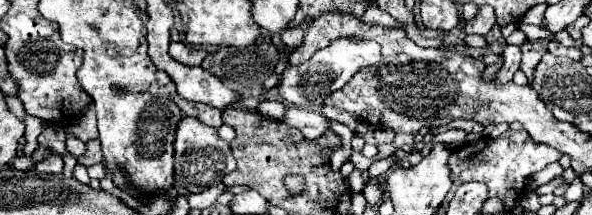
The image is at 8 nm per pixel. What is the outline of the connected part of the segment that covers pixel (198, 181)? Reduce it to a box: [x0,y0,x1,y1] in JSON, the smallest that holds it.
[175,117,235,193]

